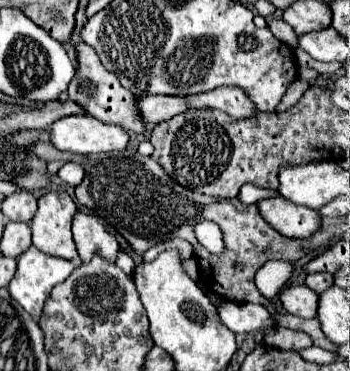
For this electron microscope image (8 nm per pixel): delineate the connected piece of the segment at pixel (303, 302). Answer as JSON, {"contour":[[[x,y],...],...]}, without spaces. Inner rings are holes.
{"contour":[[[289,286],[281,292],[283,308],[289,314],[295,314],[301,318],[317,316],[317,298],[319,298],[319,294],[307,286]]]}

